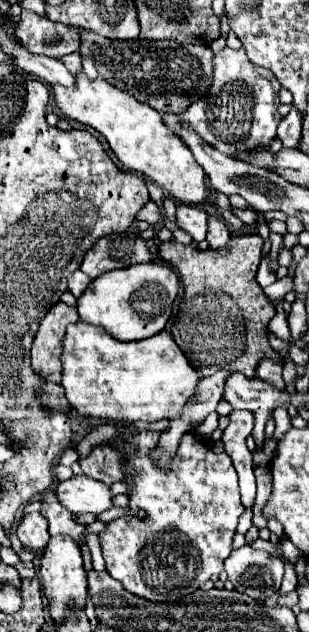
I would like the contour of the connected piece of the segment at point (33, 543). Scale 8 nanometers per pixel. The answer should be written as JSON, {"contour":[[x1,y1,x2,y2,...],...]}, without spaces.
{"contour":[[30,513,22,519,22,523,16,529,18,539,28,539,29,549,38,551,46,547,50,535,48,535,48,521,42,513]]}

